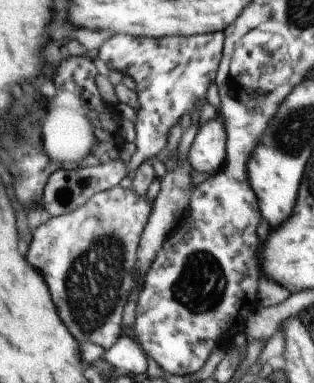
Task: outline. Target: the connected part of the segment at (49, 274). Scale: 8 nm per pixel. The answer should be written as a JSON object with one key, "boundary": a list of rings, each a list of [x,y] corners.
{"boundary":[[[116,186],[97,194],[79,210],[60,217],[49,217],[43,226],[35,230],[35,238],[31,242],[27,258],[29,262],[33,262],[33,266],[41,266],[41,274],[45,274],[45,280],[53,290],[53,298],[57,298],[61,318],[69,322],[69,330],[77,334],[77,340],[81,344],[95,342],[109,349],[120,340],[125,305],[128,304],[135,286],[135,266],[140,242],[152,218],[153,208],[154,202],[147,196],[139,196],[132,187]]]}

